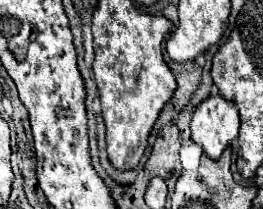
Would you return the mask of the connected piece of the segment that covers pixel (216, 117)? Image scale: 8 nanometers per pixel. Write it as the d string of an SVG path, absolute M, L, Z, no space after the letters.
M220 94L202 100L192 114L190 130L192 140L204 148L204 152L218 160L224 148L238 136L240 116L236 104L228 102Z

